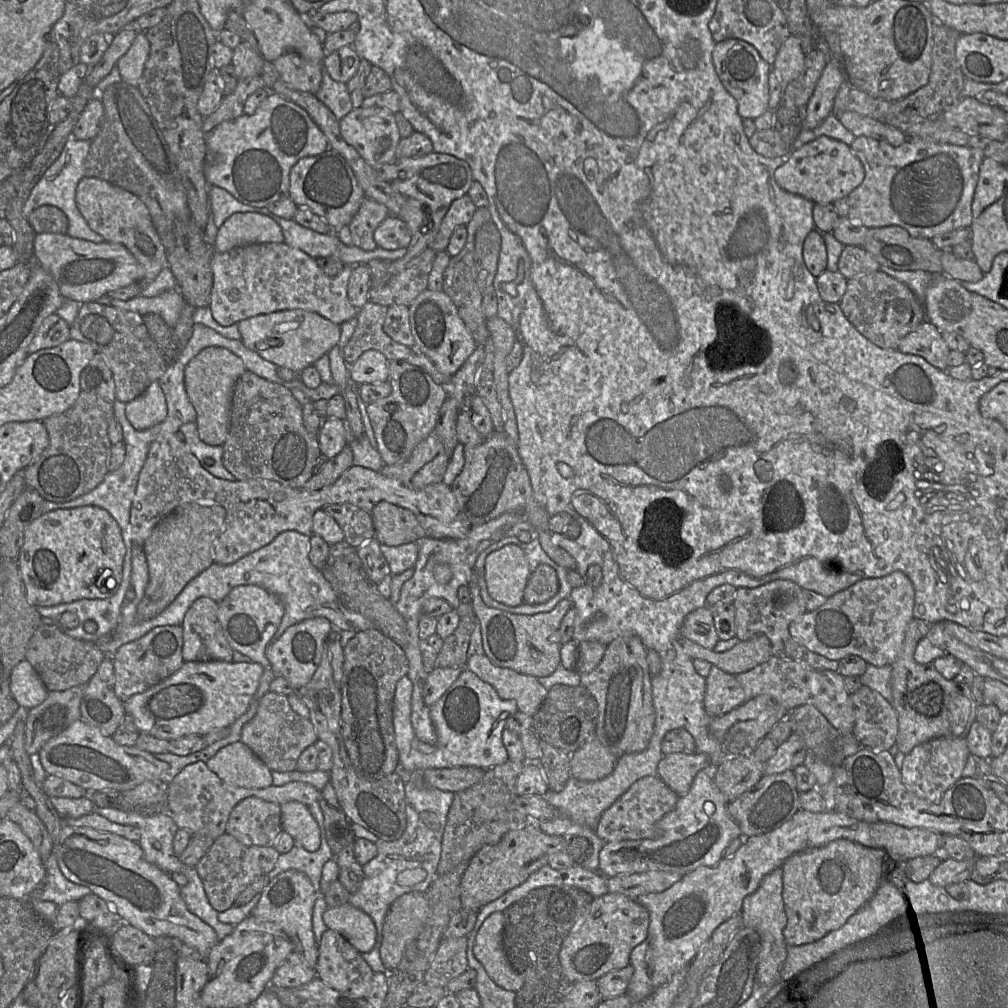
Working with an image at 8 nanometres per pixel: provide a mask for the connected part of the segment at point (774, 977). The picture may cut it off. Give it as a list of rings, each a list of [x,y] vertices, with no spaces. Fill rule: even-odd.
[[[777,867],[762,879],[759,887],[754,892],[744,898],[740,912],[742,927],[754,929],[761,938],[756,981],[766,986],[773,986],[779,981],[780,971],[787,956],[787,944],[783,936],[787,917],[784,911],[782,888],[782,868]]]

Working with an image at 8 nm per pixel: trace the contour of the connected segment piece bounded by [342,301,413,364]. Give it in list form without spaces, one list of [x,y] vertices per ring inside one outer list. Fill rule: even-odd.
[[[367,301],[359,310],[355,331],[342,349],[343,358],[347,364],[354,363],[368,350],[381,352],[389,361],[406,361],[413,353],[410,347],[394,341],[384,332],[383,325],[388,308]]]

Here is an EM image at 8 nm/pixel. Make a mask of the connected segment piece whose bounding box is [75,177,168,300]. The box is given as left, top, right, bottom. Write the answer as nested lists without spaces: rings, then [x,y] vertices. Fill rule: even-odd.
[[[84,177],[80,180],[76,188],[75,200],[80,213],[88,223],[89,227],[94,232],[101,235],[107,242],[121,244],[126,247],[143,268],[143,277],[141,280],[115,290],[109,295],[112,295],[112,299],[119,300],[130,300],[139,296],[143,289],[158,276],[161,270],[168,266],[167,251],[161,243],[158,233],[153,225],[148,208],[141,199],[134,194],[95,177]]]

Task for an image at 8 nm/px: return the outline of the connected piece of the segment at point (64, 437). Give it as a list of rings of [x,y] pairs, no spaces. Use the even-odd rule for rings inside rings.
[[[81,391],[75,403],[65,412],[42,421],[49,435],[49,445],[42,455],[23,470],[26,486],[37,490],[46,500],[64,503],[74,500],[95,489],[108,473],[107,462],[111,443],[108,427],[114,417],[113,404],[96,394]]]

